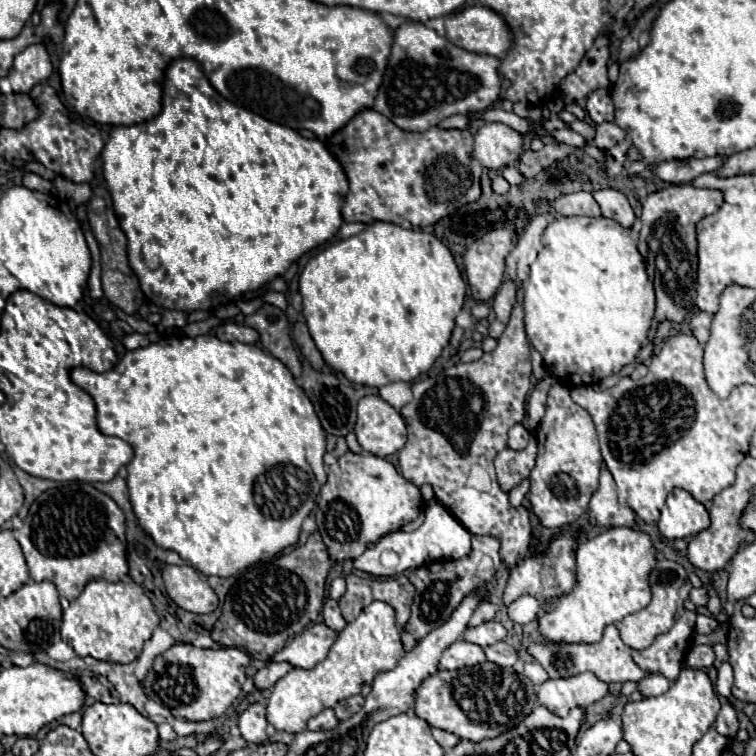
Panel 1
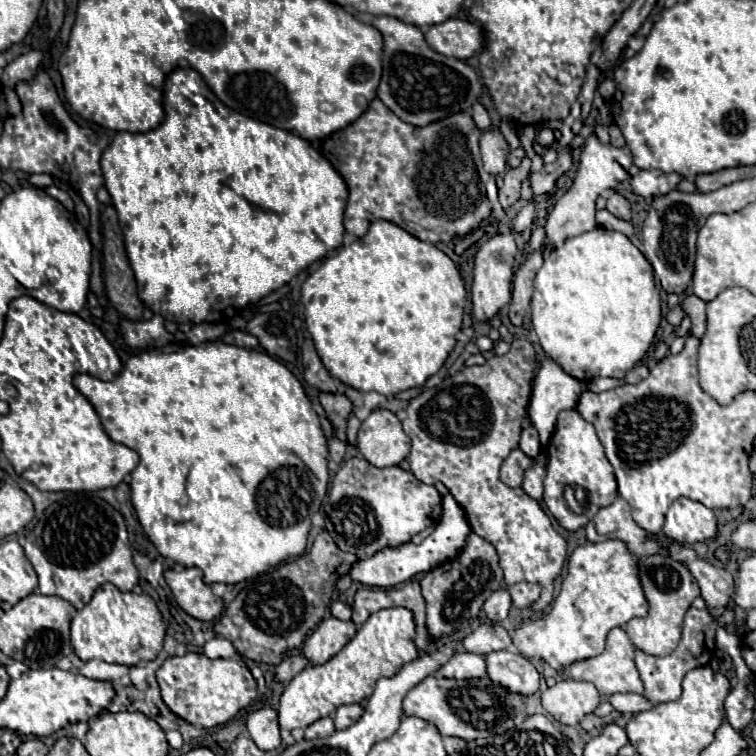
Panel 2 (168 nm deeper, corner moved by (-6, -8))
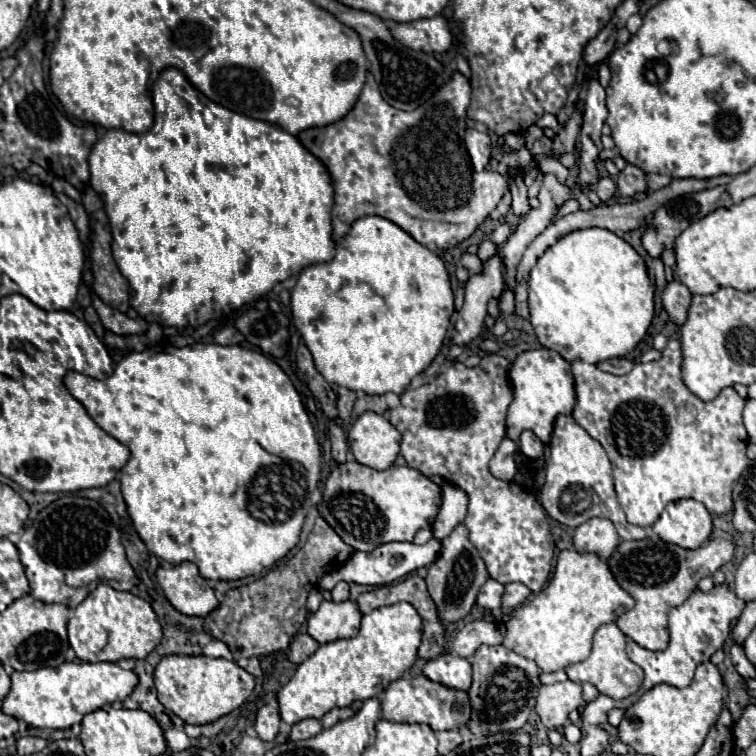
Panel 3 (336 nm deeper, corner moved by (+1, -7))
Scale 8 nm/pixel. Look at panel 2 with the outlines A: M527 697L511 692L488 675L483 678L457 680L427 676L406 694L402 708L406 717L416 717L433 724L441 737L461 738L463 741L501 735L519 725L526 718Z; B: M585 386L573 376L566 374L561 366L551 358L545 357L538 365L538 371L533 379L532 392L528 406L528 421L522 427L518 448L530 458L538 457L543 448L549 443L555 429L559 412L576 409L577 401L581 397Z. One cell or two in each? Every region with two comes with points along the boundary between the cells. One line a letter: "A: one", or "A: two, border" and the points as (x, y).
A: one
B: two, border (528, 420), (536, 430), (538, 440), (543, 447)

